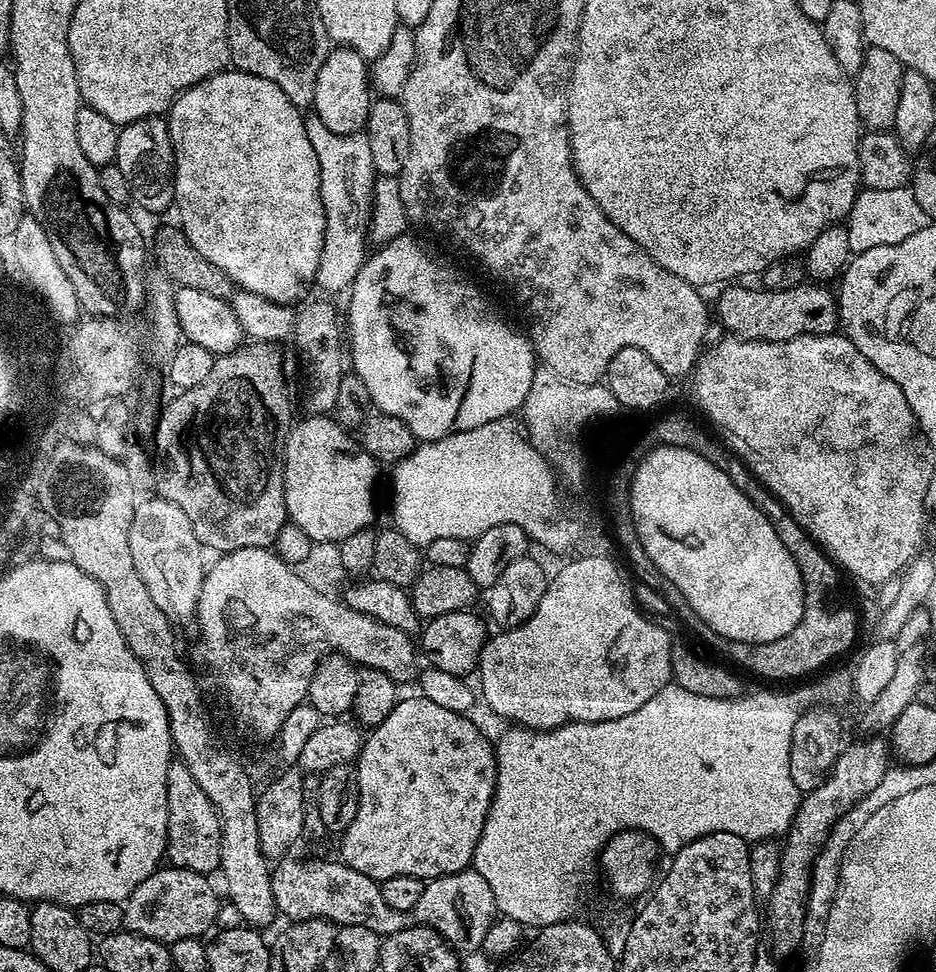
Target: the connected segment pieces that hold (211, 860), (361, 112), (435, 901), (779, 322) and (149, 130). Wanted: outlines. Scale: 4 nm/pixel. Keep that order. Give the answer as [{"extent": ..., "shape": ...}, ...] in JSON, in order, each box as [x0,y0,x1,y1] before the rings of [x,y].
[{"extent":[166,758,222,874],"shape":[[[179,758],[173,759],[168,765],[168,781],[166,782],[166,806],[168,807],[168,846],[166,860],[173,868],[196,871],[203,874],[212,874],[221,867],[219,850],[222,846],[222,830],[219,826],[219,814],[215,812],[215,806],[211,799],[202,792],[202,787],[194,782],[190,776],[190,770],[186,768]]]},{"extent":[314,46,370,136],"shape":[[[343,46],[333,47],[328,53],[326,62],[322,62],[322,70],[318,70],[316,89],[314,90],[315,115],[334,134],[351,136],[361,131],[362,125],[367,121],[370,107],[370,68],[365,57],[358,55],[352,48]]]},{"extent":[402,868,498,952],"shape":[[[467,868],[454,874],[438,876],[433,880],[427,881],[418,904],[411,910],[402,911],[402,914],[405,928],[413,928],[415,926],[433,928],[453,949],[461,952],[461,950],[479,951],[482,948],[483,940],[488,929],[494,923],[498,911],[496,898],[492,894],[486,879],[476,869]]]},{"extent":[714,282,838,340],"shape":[[[805,282],[797,286],[797,288],[781,288],[776,291],[772,290],[761,290],[759,287],[756,288],[732,288],[736,286],[728,286],[723,289],[724,293],[720,296],[720,301],[717,302],[716,308],[714,304],[714,312],[720,315],[720,324],[725,328],[725,333],[731,334],[733,337],[742,340],[793,340],[799,336],[830,336],[837,331],[838,328],[838,300],[835,295],[832,296],[827,292],[827,287],[821,286],[816,282]]]},{"extent":[114,115,176,212],"shape":[[[163,115],[147,116],[120,129],[118,154],[114,161],[130,186],[131,203],[148,212],[164,212],[174,204],[176,162],[167,119]]]}]

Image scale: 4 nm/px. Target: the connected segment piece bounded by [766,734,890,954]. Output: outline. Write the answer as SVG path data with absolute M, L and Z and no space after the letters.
M872 734L869 740L860 740L857 744L850 743L843 749L831 772L817 789L807 793L801 799L796 810L799 817L792 832L791 843L788 843L787 855L784 855L784 865L780 867L780 874L776 880L773 892L766 900L766 908L776 908L776 916L780 916L780 924L787 933L787 940L780 940L776 950L780 954L792 952L801 943L802 933L806 928L805 908L808 900L808 888L811 886L811 866L815 858L813 848L817 848L825 833L845 814L851 813L852 807L869 797L878 783L883 781L884 775L890 767L890 744L883 735Z

